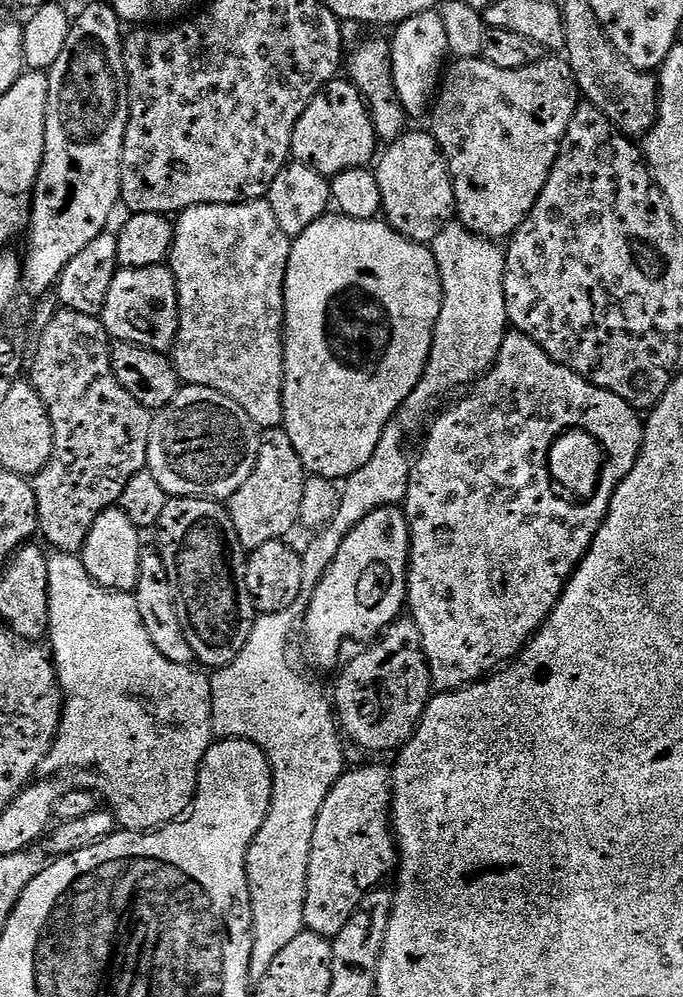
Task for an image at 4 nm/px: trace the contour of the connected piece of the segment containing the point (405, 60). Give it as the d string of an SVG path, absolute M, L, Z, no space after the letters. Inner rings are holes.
M432 9L404 20L393 32L395 34L390 38L391 68L400 104L409 117L425 115L439 91L446 58L450 56L445 23L439 11Z

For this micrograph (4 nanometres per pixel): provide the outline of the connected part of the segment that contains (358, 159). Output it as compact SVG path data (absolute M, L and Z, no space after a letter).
M337 78L312 99L302 118L298 118L294 126L292 156L299 163L308 164L323 176L331 178L342 170L371 165L377 155L376 144L378 145L378 137L368 109L368 101L353 86L351 80Z

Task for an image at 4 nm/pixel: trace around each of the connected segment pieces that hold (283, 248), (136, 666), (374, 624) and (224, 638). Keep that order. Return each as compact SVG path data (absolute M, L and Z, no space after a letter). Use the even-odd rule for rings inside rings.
M267 199L249 200L246 204L199 204L193 208L186 208L174 220L172 233L172 250L168 254L167 267L171 268L176 278L178 290L178 306L180 307L180 326L176 335L174 349L174 363L176 375L185 385L197 384L203 388L213 388L238 402L246 414L255 422L256 427L279 428L284 422L284 407L282 394L284 393L284 283L286 270L290 262L290 250L293 237L287 236L278 226L278 218L274 218L274 210L270 210Z
M53 551L48 558L48 565L50 566L50 622L48 623L48 636L50 637L50 649L56 662L56 676L60 679L60 691L64 693L64 716L60 719L60 732L56 736L56 741L52 744L52 748L46 754L44 761L40 764L39 771L45 777L52 778L57 774L64 774L60 772L89 772L90 775L96 779L94 783L95 791L98 793L101 801L106 805L107 811L116 815L117 825L121 829L129 832L151 832L157 828L162 828L166 824L173 823L185 815L191 809L193 800L196 799L196 783L200 777L200 767L204 761L204 755L209 746L214 742L214 733L212 730L212 681L203 671L195 672L195 667L186 664L175 664L161 654L154 642L151 641L150 634L147 633L146 626L143 625L142 616L139 614L138 602L135 595L130 592L113 592L110 588L104 588L101 584L95 584L90 577L84 565L83 560L79 555L69 554L67 552Z
M400 506L374 510L369 516L362 518L362 522L358 522L358 526L350 530L350 534L346 534L346 542L342 542L338 554L334 554L330 570L326 570L322 582L318 582L316 589L307 597L308 609L305 610L304 616L302 612L304 648L308 651L308 660L314 667L335 669L341 663L340 647L347 640L373 641L405 611L408 602L408 562L411 551L410 521Z
M199 496L172 498L169 499L166 510L162 510L159 532L158 551L176 589L182 626L185 628L186 640L190 642L195 659L204 663L203 667L208 670L224 668L230 662L234 662L242 646L246 646L246 638L250 638L250 630L258 615L256 601L252 599L246 586L248 557L242 542L238 542L238 530L234 530L234 522L228 509L223 503Z

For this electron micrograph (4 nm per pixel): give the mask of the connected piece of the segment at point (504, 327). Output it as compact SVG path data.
M459 222L447 224L430 247L440 271L444 301L436 333L432 335L429 361L433 365L468 364L472 352L495 354L510 328L504 297L505 249L499 243L477 236Z

